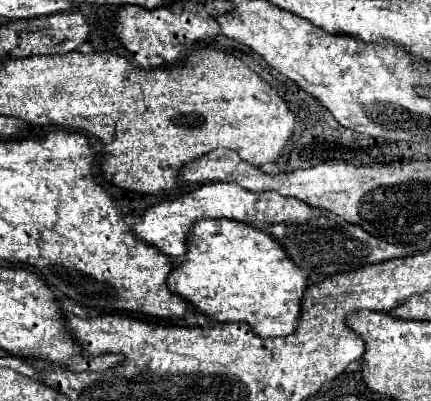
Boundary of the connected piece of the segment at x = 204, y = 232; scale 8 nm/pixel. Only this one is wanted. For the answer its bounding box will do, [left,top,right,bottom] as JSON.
[167,219,307,337]

